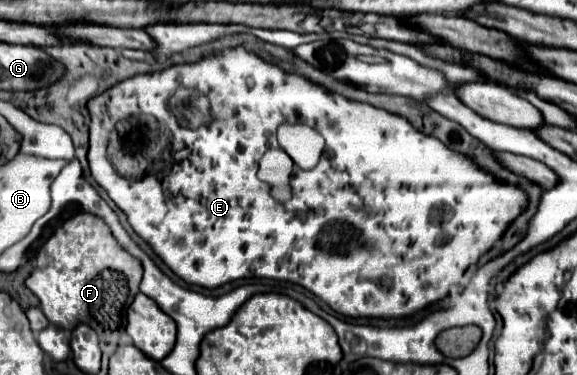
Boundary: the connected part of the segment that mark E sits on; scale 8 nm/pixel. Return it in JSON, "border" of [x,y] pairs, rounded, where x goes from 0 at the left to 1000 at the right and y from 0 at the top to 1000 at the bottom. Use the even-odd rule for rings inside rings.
{"border":[[[421,123],[411,128],[390,128],[380,139],[369,139],[362,149],[352,149],[348,160],[334,165],[334,171],[303,171],[293,176],[279,192],[262,192],[262,197],[237,197],[227,203],[220,213],[203,219],[199,229],[192,229],[189,240],[182,240],[179,251],[172,251],[165,261],[168,272],[161,272],[161,261],[151,272],[154,293],[158,293],[158,331],[154,331],[154,448],[158,448],[158,469],[165,475],[165,485],[189,517],[189,528],[220,571],[220,587],[227,597],[227,608],[265,661],[265,672],[324,757],[341,757],[352,768],[380,768],[393,752],[404,747],[418,747],[418,741],[466,741],[466,747],[490,747],[490,752],[508,752],[518,757],[525,768],[532,768],[536,779],[542,779],[549,795],[556,795],[563,811],[570,811],[581,832],[594,837],[594,843],[608,843],[608,848],[698,848],[698,843],[712,843],[733,821],[740,821],[750,805],[761,805],[768,795],[775,795],[782,784],[782,768],[792,763],[795,741],[806,731],[806,720],[813,709],[823,709],[830,699],[830,688],[854,661],[854,651],[861,640],[868,640],[868,629],[875,624],[875,613],[882,608],[882,597],[913,560],[917,549],[917,528],[913,512],[886,485],[865,485],[861,475],[854,475],[847,459],[841,459],[834,443],[823,437],[823,427],[809,411],[789,405],[782,395],[775,395],[764,373],[757,373],[754,363],[740,363],[733,352],[726,352],[719,336],[709,331],[709,320],[702,320],[692,304],[678,304],[664,288],[650,288],[636,272],[619,272],[619,267],[605,267],[584,245],[570,245],[567,235],[532,213],[522,197],[501,197],[490,192],[487,176],[470,171],[456,155],[449,155],[442,139],[425,133]],[[310,229],[321,235],[338,235],[348,251],[355,251],[362,261],[362,304],[366,304],[366,325],[359,336],[345,336],[341,347],[331,341],[317,341],[307,331],[307,315],[296,304],[293,293],[293,261],[303,251],[303,240]],[[192,288],[210,288],[213,299],[244,299],[244,304],[265,304],[276,325],[286,325],[289,341],[300,357],[300,427],[303,437],[296,443],[296,459],[286,464],[282,475],[251,475],[251,480],[220,480],[213,469],[206,469],[196,443],[189,437],[189,427],[182,421],[182,395],[185,395],[185,368],[189,352],[196,347],[196,325],[192,325]],[[490,325],[529,325],[532,336],[546,341],[567,379],[563,389],[563,427],[556,427],[542,453],[529,459],[522,448],[511,448],[504,475],[518,475],[518,496],[504,496],[508,501],[508,523],[501,539],[484,544],[473,523],[470,523],[470,496],[452,485],[445,472],[445,432],[463,400],[468,397],[466,373],[480,373],[477,347],[484,331]],[[567,603],[567,656],[553,656],[556,624],[563,619]],[[633,645],[646,645],[650,667],[626,667],[633,661]]]}

